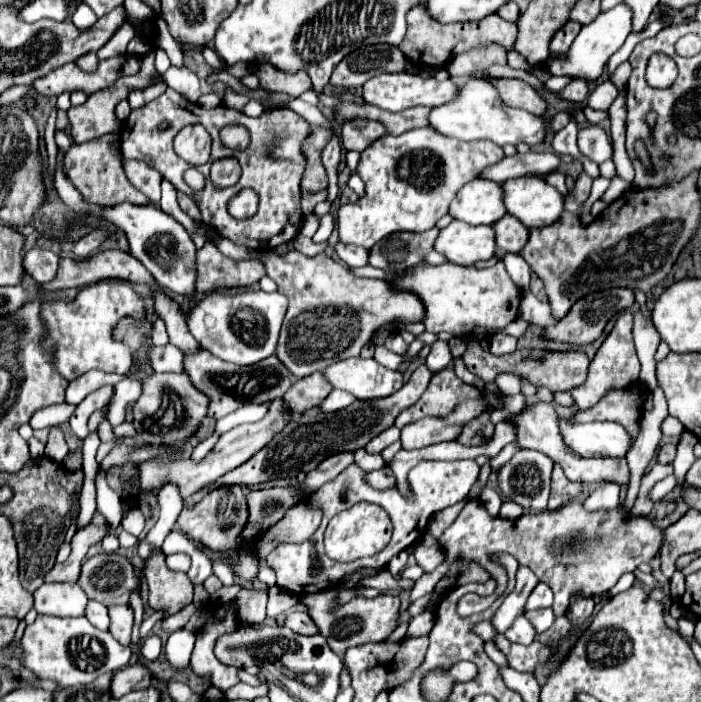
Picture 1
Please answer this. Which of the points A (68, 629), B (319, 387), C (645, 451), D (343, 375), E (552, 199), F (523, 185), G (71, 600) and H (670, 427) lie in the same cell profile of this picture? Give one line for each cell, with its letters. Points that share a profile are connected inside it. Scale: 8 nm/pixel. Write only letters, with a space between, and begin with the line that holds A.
A
B
C
D
E F
G
H

